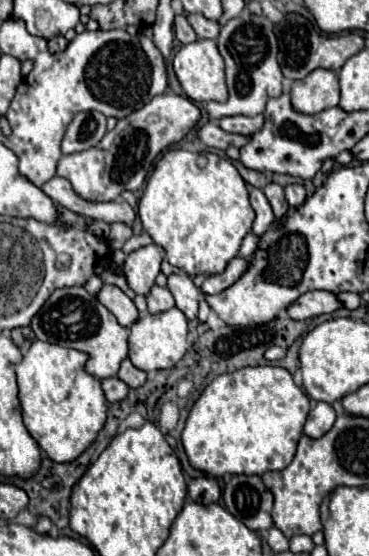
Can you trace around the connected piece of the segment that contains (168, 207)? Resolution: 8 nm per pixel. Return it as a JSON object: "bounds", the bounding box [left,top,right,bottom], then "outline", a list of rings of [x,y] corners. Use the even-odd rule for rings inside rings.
{"bounds":[138,148,254,276],"outline":[[[182,148],[168,150],[156,162],[154,172],[146,180],[138,214],[150,238],[166,250],[168,262],[188,276],[222,272],[238,256],[242,238],[254,222],[246,182],[232,162],[212,152],[202,156]]]}

